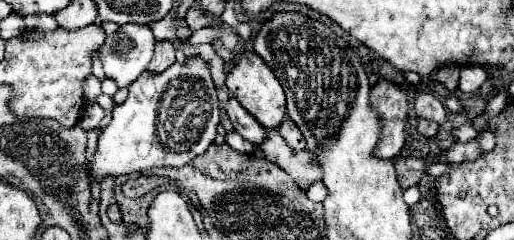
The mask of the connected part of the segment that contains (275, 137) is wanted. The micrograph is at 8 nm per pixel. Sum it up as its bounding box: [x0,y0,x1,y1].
[261,131,323,189]

